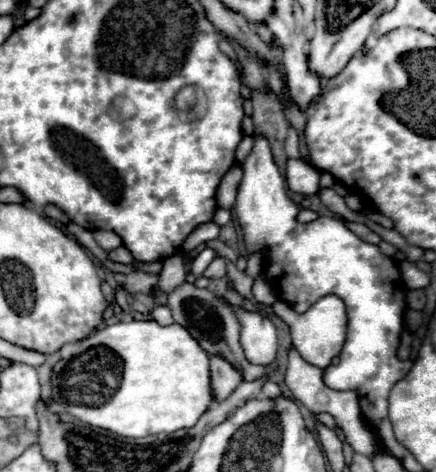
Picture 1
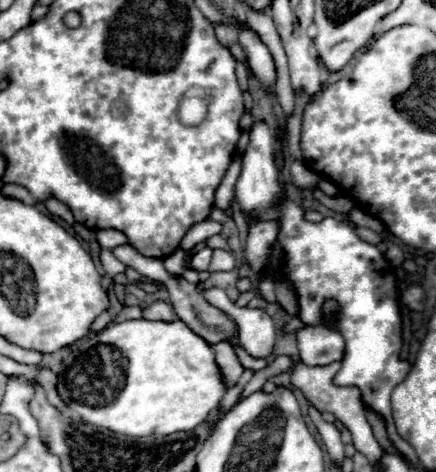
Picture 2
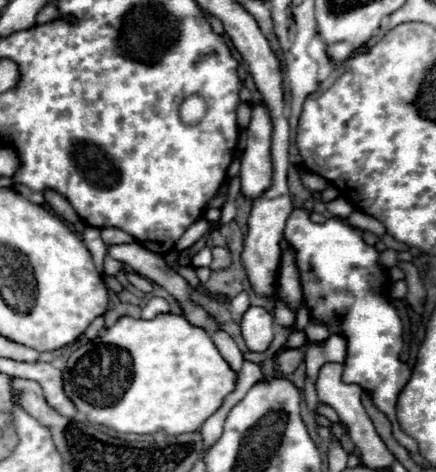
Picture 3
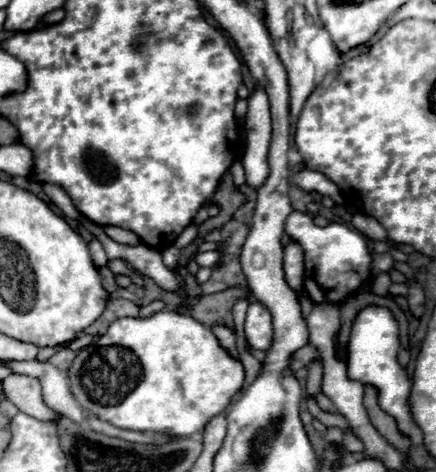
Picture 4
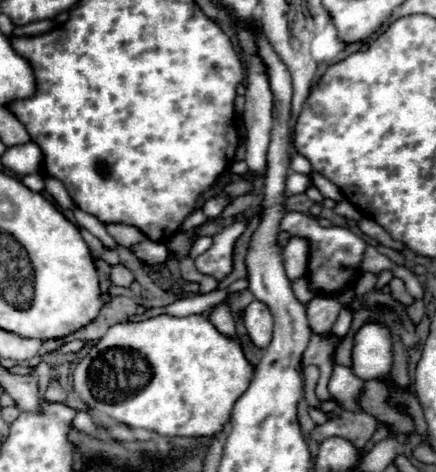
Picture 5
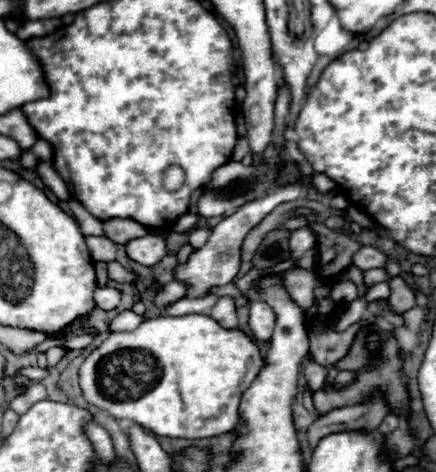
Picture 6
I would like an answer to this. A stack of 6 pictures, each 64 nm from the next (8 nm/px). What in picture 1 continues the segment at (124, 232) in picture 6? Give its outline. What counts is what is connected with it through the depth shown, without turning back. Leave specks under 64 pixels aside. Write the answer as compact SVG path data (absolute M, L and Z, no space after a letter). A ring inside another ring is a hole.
M94 230L94 240L100 248L104 248L108 252L122 246L122 238L116 232L108 232L108 230Z

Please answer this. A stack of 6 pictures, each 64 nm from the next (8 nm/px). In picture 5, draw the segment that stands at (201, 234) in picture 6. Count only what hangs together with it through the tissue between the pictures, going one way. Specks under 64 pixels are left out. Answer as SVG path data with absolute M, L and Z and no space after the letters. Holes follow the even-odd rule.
M198 236L192 244L189 256L193 259L197 258L201 253L210 248L212 242L212 237Z

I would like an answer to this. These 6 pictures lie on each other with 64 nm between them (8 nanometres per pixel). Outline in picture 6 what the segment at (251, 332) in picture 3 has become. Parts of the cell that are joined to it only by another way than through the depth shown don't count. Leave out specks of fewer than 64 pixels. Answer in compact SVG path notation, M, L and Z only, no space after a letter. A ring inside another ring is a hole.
M256 300L250 304L250 328L254 332L254 338L270 340L274 332L274 322L276 314L264 300Z

